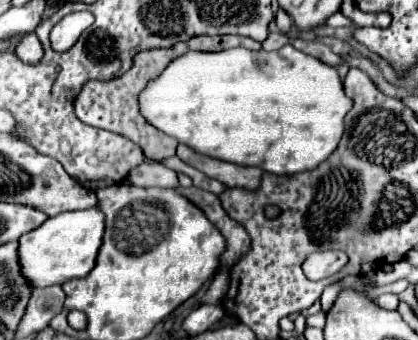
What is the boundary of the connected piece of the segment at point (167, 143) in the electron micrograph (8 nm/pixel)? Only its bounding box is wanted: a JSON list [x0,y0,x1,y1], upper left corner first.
[76,35,262,163]

